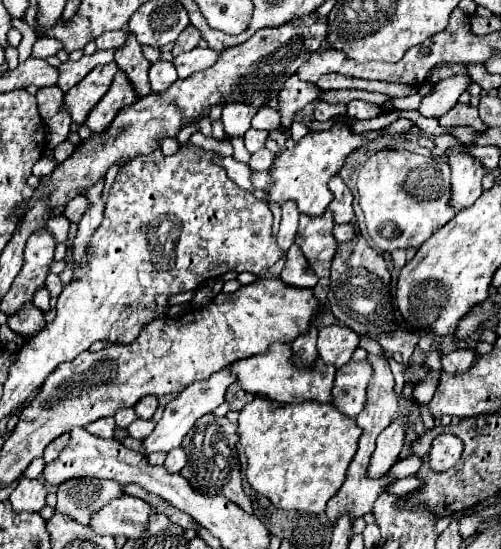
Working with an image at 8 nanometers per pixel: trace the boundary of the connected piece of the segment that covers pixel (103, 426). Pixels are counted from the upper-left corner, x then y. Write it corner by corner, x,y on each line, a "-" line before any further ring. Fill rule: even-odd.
114,417
98,419
96,423
90,423
90,425
86,427
86,431
90,431
90,433
96,435
96,437
112,437
112,435
114,435
114,429
116,429

